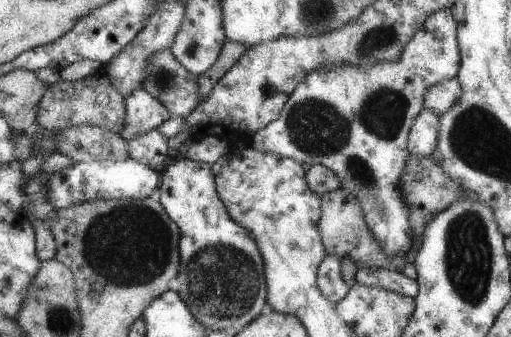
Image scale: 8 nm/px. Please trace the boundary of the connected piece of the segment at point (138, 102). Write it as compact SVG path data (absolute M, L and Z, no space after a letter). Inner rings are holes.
M138 86L126 96L126 105L125 123L118 134L127 141L159 127L171 117L168 109L143 86Z

